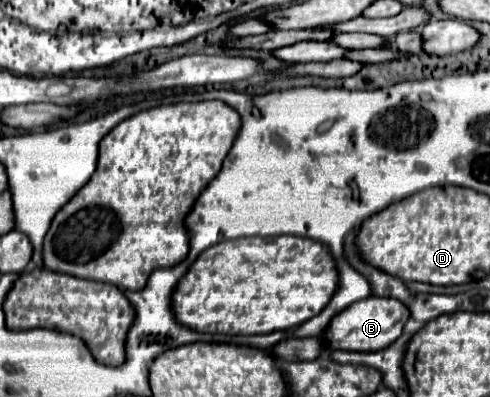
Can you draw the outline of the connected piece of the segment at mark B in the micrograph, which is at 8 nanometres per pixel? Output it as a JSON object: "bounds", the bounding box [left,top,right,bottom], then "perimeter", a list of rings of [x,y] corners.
{"bounds":[323,296,409,352],"perimeter":[[[369,296],[345,308],[341,314],[337,314],[337,318],[329,322],[323,338],[325,342],[329,342],[329,350],[377,352],[401,336],[401,330],[407,320],[409,320],[409,310],[399,300]]]}

